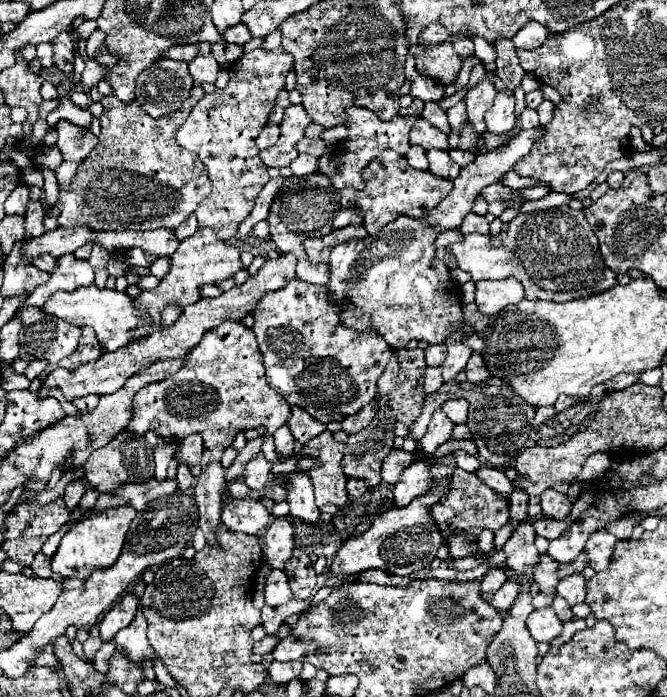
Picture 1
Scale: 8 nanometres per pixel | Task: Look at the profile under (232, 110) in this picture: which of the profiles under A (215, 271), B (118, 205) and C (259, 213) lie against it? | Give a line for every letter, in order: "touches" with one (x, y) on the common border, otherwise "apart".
A: touches (211, 230)
B: touches (195, 153)
C: touches (253, 205)

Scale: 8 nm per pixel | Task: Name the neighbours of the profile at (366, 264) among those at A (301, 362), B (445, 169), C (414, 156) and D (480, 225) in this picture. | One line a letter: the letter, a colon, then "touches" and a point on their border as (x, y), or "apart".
A: touches (356, 328)
B: touches (456, 175)
C: apart
D: touches (463, 220)

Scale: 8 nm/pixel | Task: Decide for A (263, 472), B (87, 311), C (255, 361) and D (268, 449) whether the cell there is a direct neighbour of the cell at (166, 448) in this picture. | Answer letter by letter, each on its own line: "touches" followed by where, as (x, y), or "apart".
A: apart
B: apart
C: touches (167, 439)
D: apart

